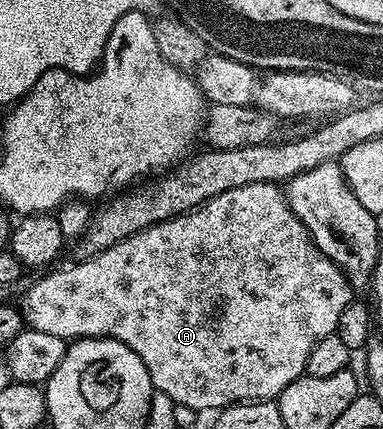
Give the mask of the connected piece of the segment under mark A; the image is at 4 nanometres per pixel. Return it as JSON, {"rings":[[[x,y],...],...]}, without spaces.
{"rings":[[[262,182],[261,184],[245,184],[245,188],[229,188],[229,192],[221,192],[221,196],[213,196],[203,205],[198,206],[195,210],[190,210],[187,214],[178,214],[175,218],[170,218],[164,222],[153,224],[149,228],[145,228],[141,232],[137,232],[133,236],[129,236],[125,240],[121,240],[117,244],[113,244],[109,248],[105,248],[101,252],[97,252],[92,258],[83,258],[78,260],[72,266],[63,266],[60,270],[51,268],[46,271],[44,278],[39,278],[27,291],[23,294],[23,306],[21,305],[21,313],[24,323],[29,324],[30,329],[37,332],[50,332],[53,336],[61,336],[68,340],[77,338],[112,338],[121,344],[125,344],[129,348],[133,348],[133,352],[137,352],[137,356],[141,356],[141,364],[145,364],[145,368],[151,377],[151,385],[156,391],[159,390],[167,398],[172,398],[175,406],[185,405],[198,412],[204,410],[212,410],[218,412],[233,406],[237,402],[270,402],[278,399],[280,392],[285,388],[289,388],[289,384],[293,384],[293,380],[303,377],[307,369],[307,361],[309,360],[309,352],[313,352],[317,340],[325,340],[325,336],[335,333],[337,328],[337,320],[341,320],[341,312],[345,312],[345,308],[353,300],[353,291],[351,283],[347,281],[346,273],[333,260],[329,260],[325,256],[325,252],[321,252],[321,248],[317,248],[317,244],[312,240],[311,233],[305,228],[305,224],[301,224],[301,220],[297,220],[297,216],[289,208],[286,193],[274,182]]]}

